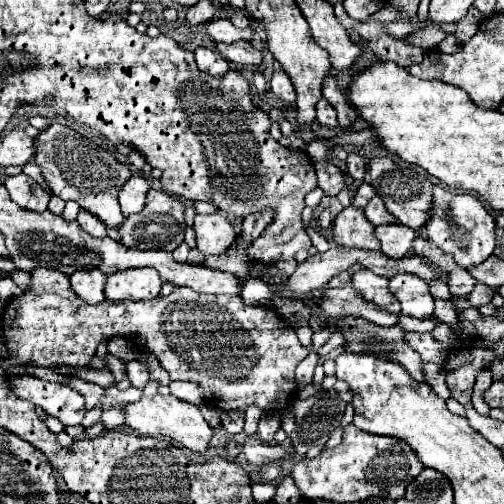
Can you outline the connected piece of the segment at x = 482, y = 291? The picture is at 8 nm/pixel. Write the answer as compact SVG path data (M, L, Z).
M476 282L476 286L474 286L474 292L468 296L468 300L472 302L472 306L480 308L480 306L488 304L488 302L492 300L492 296L494 296L494 294L496 294L496 288L492 288L492 286L486 286L486 284L482 284L482 282Z

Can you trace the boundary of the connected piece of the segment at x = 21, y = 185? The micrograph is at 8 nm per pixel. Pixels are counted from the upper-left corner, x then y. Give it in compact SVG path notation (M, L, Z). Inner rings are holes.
M24 172L16 176L6 176L4 186L10 194L10 198L26 210L32 212L44 212L50 202L50 194L46 194L32 178L28 178Z

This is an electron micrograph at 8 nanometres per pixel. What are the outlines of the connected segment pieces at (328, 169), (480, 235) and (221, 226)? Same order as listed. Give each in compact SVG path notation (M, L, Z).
M312 162L316 176L318 176L318 186L328 194L328 196L338 196L344 188L346 188L346 180L344 174L328 162Z
M434 186L434 208L428 224L422 228L422 234L440 246L444 252L452 254L456 264L470 268L482 264L494 252L494 216L484 208L484 204L472 194L452 194L440 186Z
M220 212L208 214L208 216L196 214L194 216L194 230L196 230L198 250L204 256L224 254L236 242L236 232L234 232L232 224Z

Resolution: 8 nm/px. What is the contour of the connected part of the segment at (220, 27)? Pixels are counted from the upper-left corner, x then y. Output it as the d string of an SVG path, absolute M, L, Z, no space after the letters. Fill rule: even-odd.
M222 18L222 20L212 20L212 22L206 22L204 24L208 34L216 40L216 42L238 42L238 40L244 40L244 42L254 42L254 32L252 28L244 28L244 30L238 30L230 20Z

